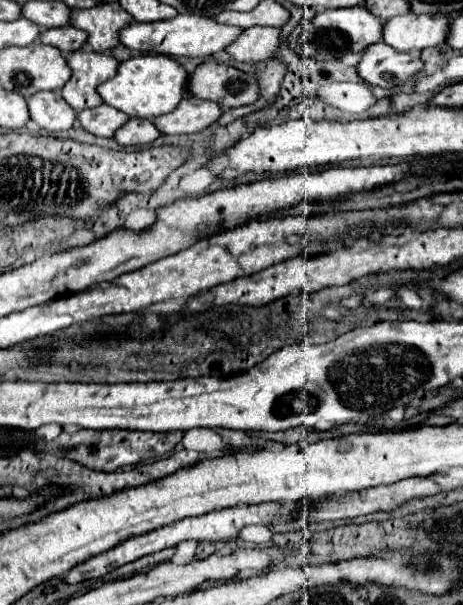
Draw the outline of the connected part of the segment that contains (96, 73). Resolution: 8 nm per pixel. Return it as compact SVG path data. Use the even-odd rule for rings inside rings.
M86 43L66 55L66 63L72 69L70 81L60 89L62 99L78 113L82 109L90 109L102 105L96 87L106 79L116 75L118 61L112 55L96 53Z

